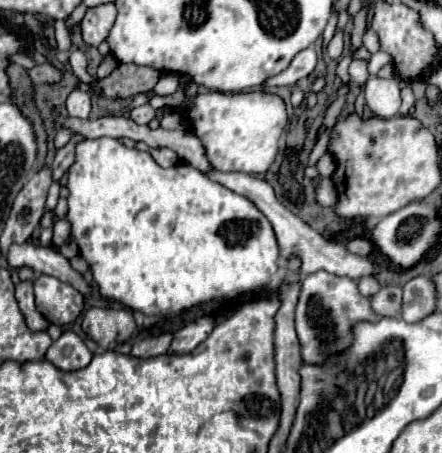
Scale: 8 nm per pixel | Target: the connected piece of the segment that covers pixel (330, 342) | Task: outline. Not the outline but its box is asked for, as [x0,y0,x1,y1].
[296,270,380,366]

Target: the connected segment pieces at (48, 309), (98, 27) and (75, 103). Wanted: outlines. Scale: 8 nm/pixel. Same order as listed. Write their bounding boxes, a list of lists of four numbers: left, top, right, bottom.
[[34,276,84,326],[80,2,116,46],[66,88,90,118]]

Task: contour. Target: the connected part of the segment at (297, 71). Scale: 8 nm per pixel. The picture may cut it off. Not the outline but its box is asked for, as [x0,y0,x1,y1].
[266,46,316,86]

